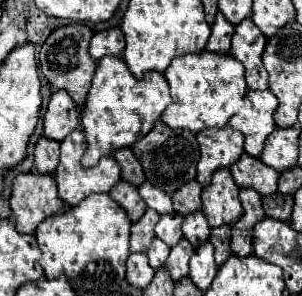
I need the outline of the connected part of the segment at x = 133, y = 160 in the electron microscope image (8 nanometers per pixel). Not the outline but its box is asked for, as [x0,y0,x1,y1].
[114,146,146,186]

